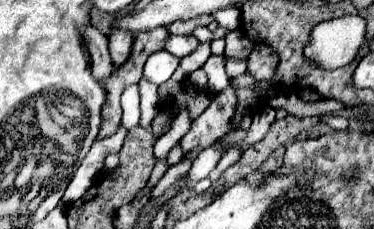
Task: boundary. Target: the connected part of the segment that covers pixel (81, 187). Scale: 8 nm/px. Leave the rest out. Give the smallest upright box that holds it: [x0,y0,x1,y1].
[59,126,127,208]

